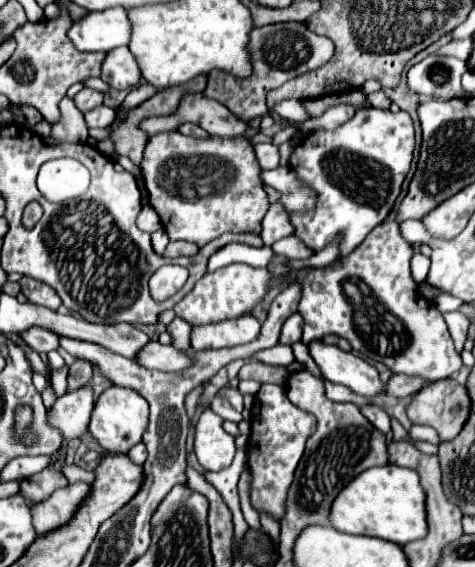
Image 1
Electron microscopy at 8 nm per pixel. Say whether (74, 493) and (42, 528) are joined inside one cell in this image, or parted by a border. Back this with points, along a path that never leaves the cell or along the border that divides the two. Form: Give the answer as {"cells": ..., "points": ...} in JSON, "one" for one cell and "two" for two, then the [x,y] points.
{"cells":"one","points":[[59,521]]}

